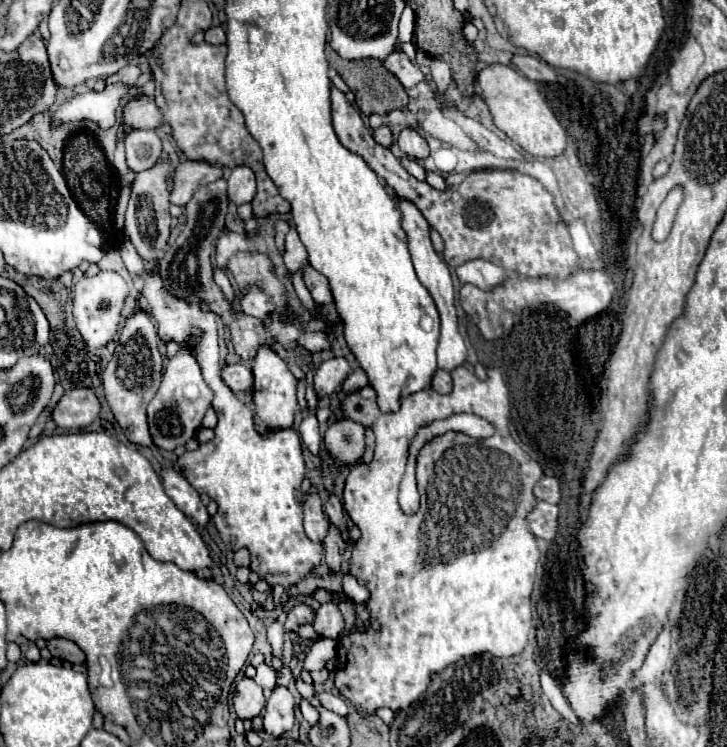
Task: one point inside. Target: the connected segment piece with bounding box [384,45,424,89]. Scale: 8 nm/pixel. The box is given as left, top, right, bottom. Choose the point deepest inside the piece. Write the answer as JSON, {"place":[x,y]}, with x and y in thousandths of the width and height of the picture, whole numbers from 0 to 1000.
{"place":[561,99]}

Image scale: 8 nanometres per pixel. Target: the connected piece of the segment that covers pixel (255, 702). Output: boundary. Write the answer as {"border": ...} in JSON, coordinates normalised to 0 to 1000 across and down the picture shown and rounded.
{"border":[[[330,909],[322,928],[322,952],[330,963],[349,963],[363,949],[363,928],[360,920],[352,917],[349,909]]]}

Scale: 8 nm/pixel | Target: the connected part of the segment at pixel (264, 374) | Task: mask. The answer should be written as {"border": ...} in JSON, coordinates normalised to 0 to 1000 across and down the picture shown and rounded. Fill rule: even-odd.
{"border":[[[360,462],[347,486],[349,497],[349,542],[352,542],[352,574],[366,580],[369,574],[399,572],[404,564],[404,553],[410,545],[407,537],[407,515],[410,507],[399,499],[396,486],[369,462]]]}

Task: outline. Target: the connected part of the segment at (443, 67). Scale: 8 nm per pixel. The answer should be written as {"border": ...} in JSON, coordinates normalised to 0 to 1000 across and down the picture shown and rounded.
{"border":[[[594,79],[591,98],[594,98],[594,106],[597,106],[597,111],[600,111],[600,119],[605,122],[605,127],[611,127],[611,124],[613,124],[613,116],[616,116],[616,114],[619,114],[619,108],[622,108],[619,90],[616,90],[611,82]]]}

